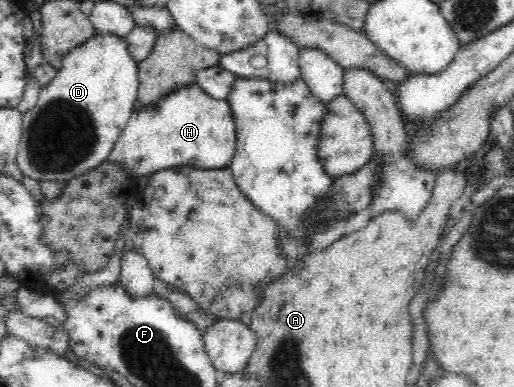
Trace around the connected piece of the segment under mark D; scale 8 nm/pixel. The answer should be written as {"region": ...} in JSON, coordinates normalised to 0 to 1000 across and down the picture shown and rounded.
{"region":[[[187,85],[160,116],[136,129],[119,155],[111,196],[95,217],[80,222],[70,271],[43,295],[39,385],[31,403],[37,439],[53,455],[82,465],[132,473],[208,419],[224,370],[267,279],[268,165],[251,142],[251,127],[235,96]]]}

